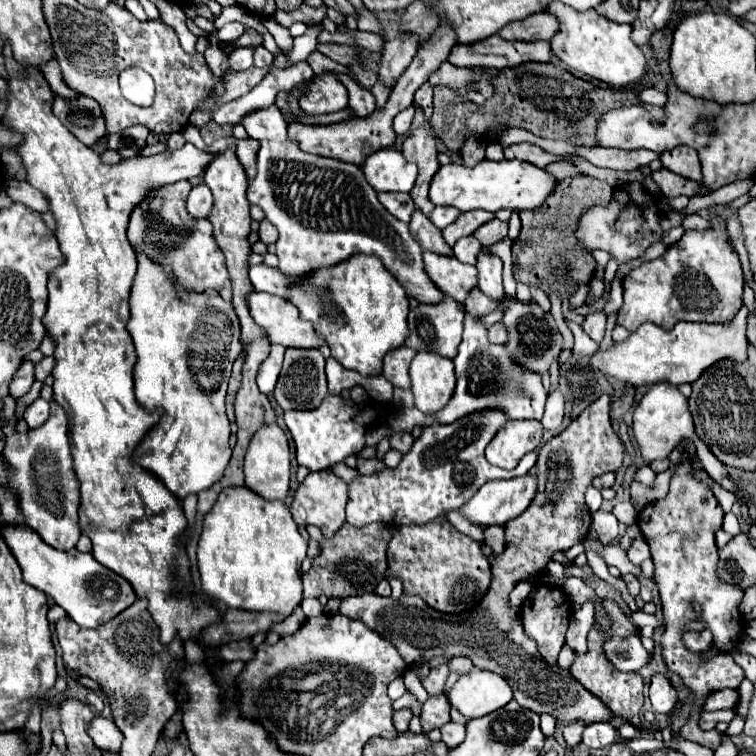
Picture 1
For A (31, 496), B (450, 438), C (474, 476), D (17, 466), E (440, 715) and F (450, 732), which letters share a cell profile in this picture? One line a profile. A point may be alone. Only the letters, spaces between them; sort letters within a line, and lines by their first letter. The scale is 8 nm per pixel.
A D
B C
E
F

